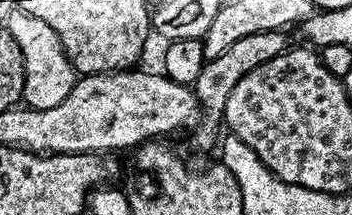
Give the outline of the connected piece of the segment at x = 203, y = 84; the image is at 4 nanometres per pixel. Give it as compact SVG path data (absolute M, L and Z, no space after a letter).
M267 29L266 31L258 31L254 35L245 35L244 38L238 39L238 43L230 43L230 47L226 47L226 51L222 51L222 55L205 60L194 86L196 96L202 102L202 116L195 126L195 129L197 128L196 134L192 137L193 143L198 148L213 148L212 150L217 148L216 132L222 129L226 99L230 99L230 91L234 91L234 87L238 85L238 79L250 75L250 71L254 71L254 67L274 59L289 48L290 42L283 37L284 35L278 29Z

